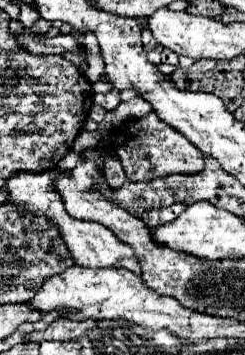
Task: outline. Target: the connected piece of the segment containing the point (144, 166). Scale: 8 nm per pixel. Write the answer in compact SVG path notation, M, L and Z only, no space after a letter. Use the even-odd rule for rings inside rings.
M153 111L147 113L145 117L129 119L117 131L111 129L109 137L111 137L113 155L121 161L125 177L129 181L151 181L151 179L167 177L175 173L193 175L203 171L205 167L205 161L203 161L205 155L193 143L189 143L189 139L183 137L179 131L159 121L159 117Z

